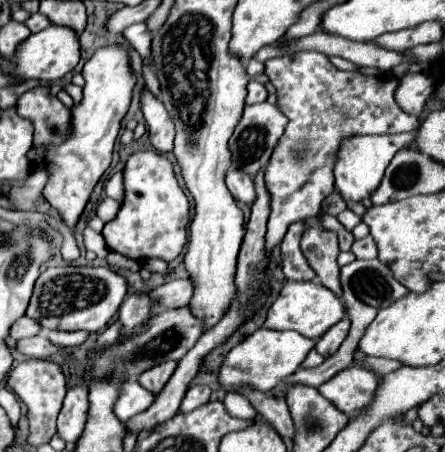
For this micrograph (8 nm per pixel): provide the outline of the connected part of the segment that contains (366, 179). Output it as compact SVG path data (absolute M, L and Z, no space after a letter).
M416 129L408 131L404 135L352 135L344 137L340 141L340 149L336 151L336 163L334 163L334 185L338 187L340 195L350 201L362 201L364 197L370 197L372 191L380 185L384 169L392 161L392 157L398 153L400 147L406 147L416 137Z

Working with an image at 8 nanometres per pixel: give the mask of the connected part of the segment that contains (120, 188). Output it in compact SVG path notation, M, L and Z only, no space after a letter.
M118 171L118 173L112 175L112 179L106 183L104 191L106 191L108 197L112 197L116 201L124 199L124 177L122 177L122 171Z

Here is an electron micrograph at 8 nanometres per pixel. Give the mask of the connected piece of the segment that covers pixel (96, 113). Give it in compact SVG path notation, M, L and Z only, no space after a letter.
M114 45L98 49L86 61L82 77L86 81L84 93L82 101L72 107L70 135L64 139L64 143L44 149L48 167L48 183L44 189L44 197L52 203L52 207L60 213L60 217L70 229L74 229L102 173L110 167L114 141L120 131L120 121L128 111L132 89L136 85L136 77L130 71L126 51Z

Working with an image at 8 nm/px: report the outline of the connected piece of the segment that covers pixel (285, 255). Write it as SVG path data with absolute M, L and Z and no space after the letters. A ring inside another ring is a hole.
M292 223L280 245L282 271L284 271L286 279L290 279L290 281L314 281L316 279L314 269L310 269L306 257L300 251L300 237L302 237L304 229L306 229L304 223Z

